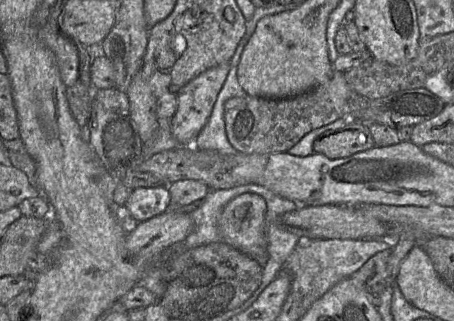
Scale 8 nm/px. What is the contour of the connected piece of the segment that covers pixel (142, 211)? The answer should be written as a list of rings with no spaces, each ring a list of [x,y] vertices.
[[[168,186],[142,187],[132,192],[124,206],[134,219],[144,222],[168,210],[172,199]]]

